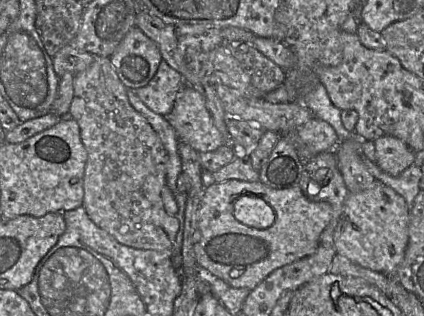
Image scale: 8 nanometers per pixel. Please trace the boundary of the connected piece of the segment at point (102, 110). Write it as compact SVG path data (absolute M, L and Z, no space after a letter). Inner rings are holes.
M96 56L93 63L85 70L74 76L74 96L70 105L69 116L74 118L80 127L81 140L87 150L87 163L84 173L84 197L83 207L89 218L101 229L116 239L120 244L142 250L155 250L172 252L173 244L179 230L179 221L175 216L168 214L165 210L161 197L162 188L166 185L166 164L168 153L158 136L147 119L134 109L128 99L127 87L119 79L110 57Z

